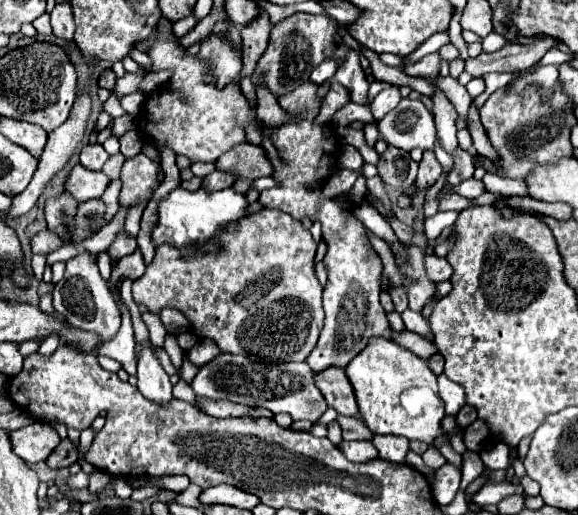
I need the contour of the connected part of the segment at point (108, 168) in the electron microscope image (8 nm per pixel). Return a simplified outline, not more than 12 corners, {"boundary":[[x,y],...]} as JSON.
{"boundary":[[124,155],[108,157],[104,171],[110,179],[118,179]]}

